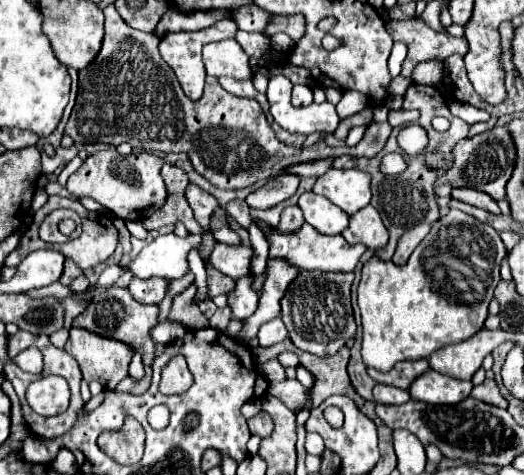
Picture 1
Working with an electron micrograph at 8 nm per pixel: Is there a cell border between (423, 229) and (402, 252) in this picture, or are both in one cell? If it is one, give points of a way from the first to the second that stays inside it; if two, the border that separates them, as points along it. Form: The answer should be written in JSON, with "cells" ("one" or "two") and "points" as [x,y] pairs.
{"cells":"one","points":[[409,240]]}

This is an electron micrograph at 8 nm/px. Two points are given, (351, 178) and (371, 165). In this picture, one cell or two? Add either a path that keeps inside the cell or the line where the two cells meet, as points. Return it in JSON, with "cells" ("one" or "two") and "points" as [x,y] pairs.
{"cells":"two","points":[[332,168],[357,168],[362,169],[363,171],[367,171],[367,173],[370,173],[372,177],[372,199],[370,204]]}

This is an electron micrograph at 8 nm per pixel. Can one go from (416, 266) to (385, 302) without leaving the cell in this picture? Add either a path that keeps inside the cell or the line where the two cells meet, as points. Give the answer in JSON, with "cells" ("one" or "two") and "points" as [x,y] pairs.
{"cells":"one","points":[[391,308]]}

